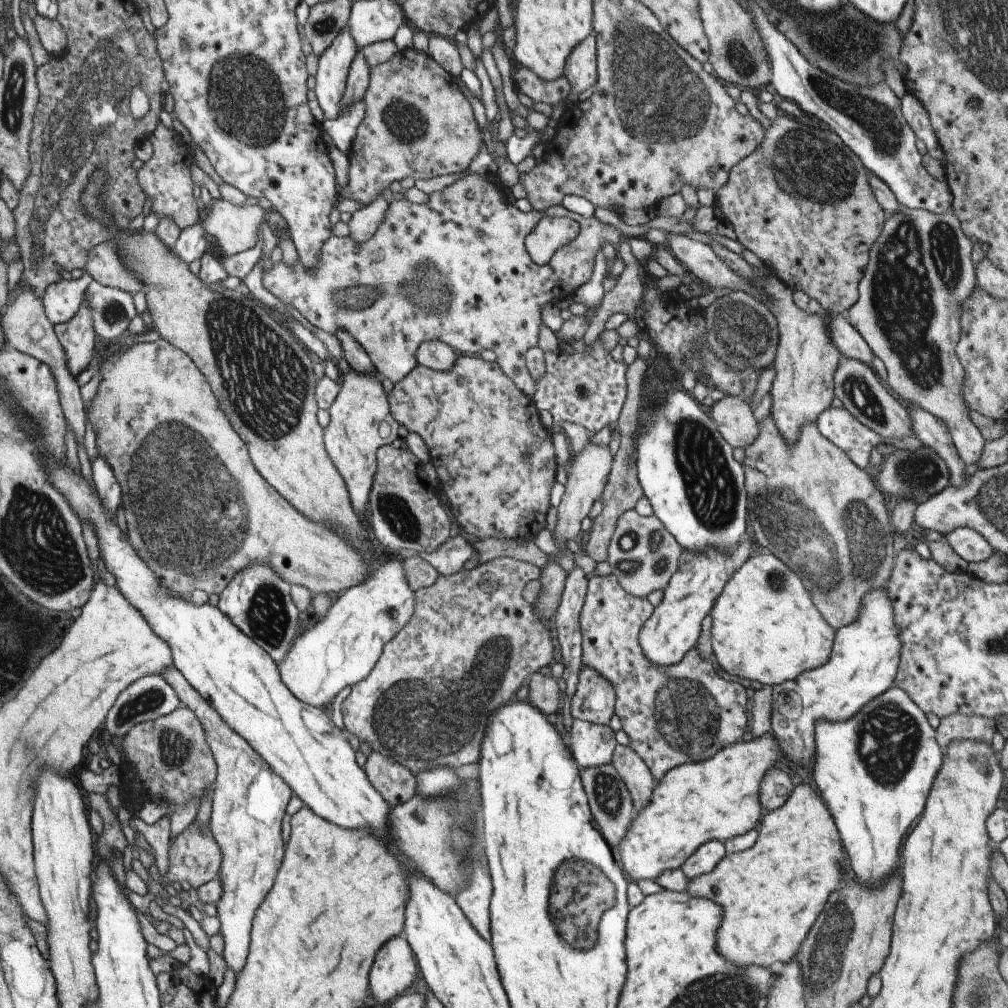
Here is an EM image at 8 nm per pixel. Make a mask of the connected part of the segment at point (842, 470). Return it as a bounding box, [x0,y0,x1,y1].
[741,414,895,631]

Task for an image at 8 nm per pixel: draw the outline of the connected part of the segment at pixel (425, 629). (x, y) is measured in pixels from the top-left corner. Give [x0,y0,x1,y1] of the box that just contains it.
[341,557,554,775]

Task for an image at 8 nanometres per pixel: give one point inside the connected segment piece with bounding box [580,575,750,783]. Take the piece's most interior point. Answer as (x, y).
(685, 713)

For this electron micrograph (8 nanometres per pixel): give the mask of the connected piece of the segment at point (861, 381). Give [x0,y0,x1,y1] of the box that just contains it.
[834,356,916,440]

